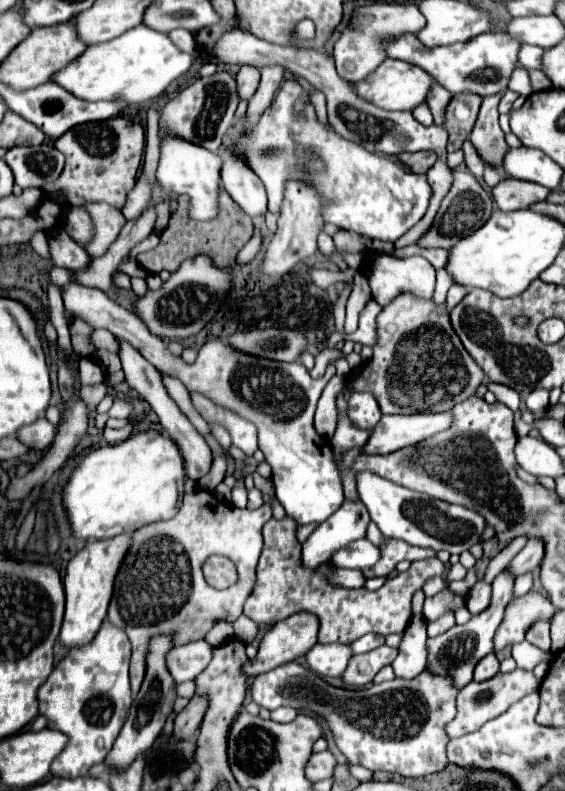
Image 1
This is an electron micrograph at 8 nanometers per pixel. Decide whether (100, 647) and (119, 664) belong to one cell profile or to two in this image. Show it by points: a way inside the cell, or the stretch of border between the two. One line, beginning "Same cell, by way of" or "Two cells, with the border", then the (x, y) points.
Same cell, by way of (110, 657)

